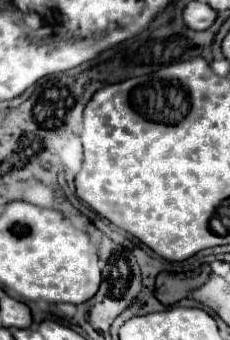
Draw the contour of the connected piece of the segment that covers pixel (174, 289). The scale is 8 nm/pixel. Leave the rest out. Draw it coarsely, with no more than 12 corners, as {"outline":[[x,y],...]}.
{"outline":[[208,265],[200,275],[160,273],[156,297],[164,305],[184,299],[206,283]]}

